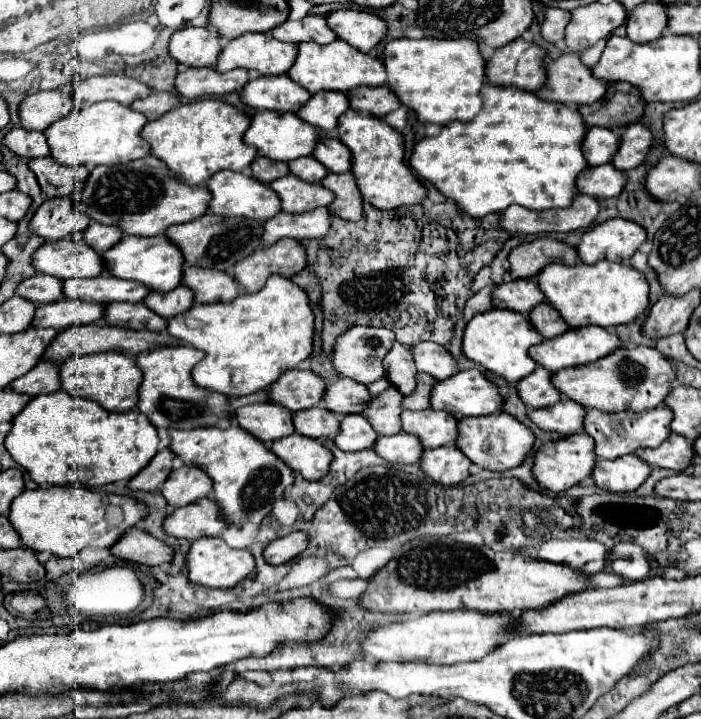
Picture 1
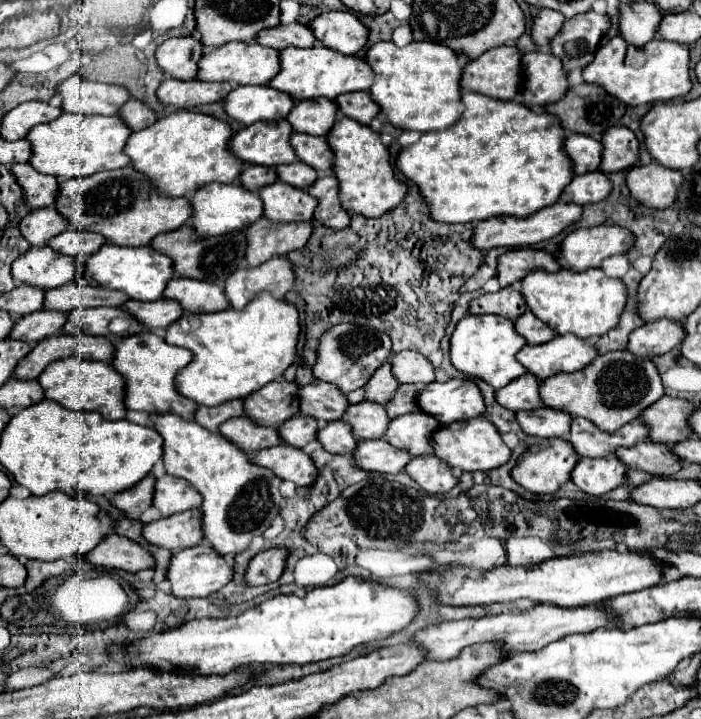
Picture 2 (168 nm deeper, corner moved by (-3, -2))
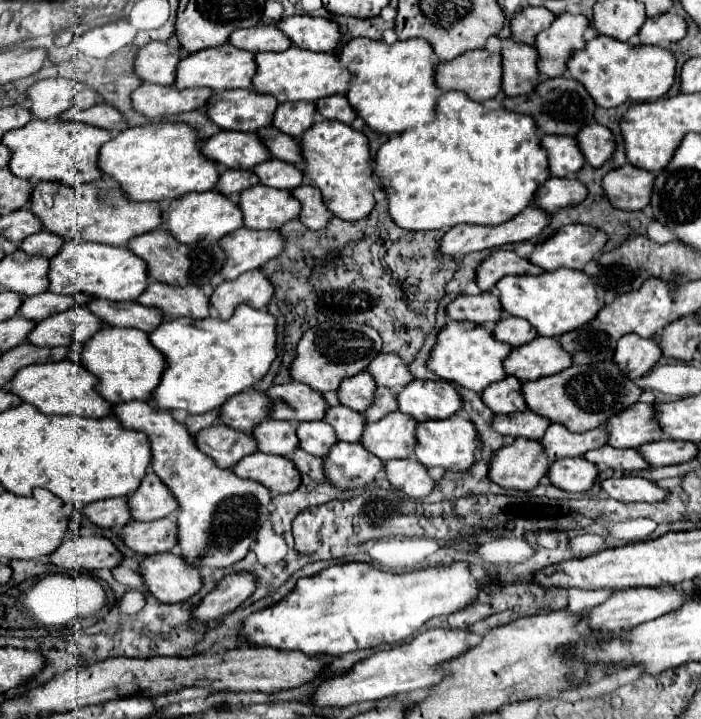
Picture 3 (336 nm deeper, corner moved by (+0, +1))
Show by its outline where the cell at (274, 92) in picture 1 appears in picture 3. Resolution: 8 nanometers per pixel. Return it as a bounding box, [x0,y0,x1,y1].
[207,90,275,132]

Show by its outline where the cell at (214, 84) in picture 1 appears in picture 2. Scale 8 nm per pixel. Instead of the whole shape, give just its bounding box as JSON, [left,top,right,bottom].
[158,79,232,109]

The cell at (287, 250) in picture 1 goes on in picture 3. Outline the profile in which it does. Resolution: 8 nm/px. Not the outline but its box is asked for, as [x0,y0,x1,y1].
[209,270,273,318]

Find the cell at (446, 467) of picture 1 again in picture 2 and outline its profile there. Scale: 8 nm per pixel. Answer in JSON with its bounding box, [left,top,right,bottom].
[406,455,458,495]

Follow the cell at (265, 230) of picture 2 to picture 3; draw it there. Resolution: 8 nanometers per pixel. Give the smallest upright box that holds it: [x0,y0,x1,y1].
[219,228,283,280]

